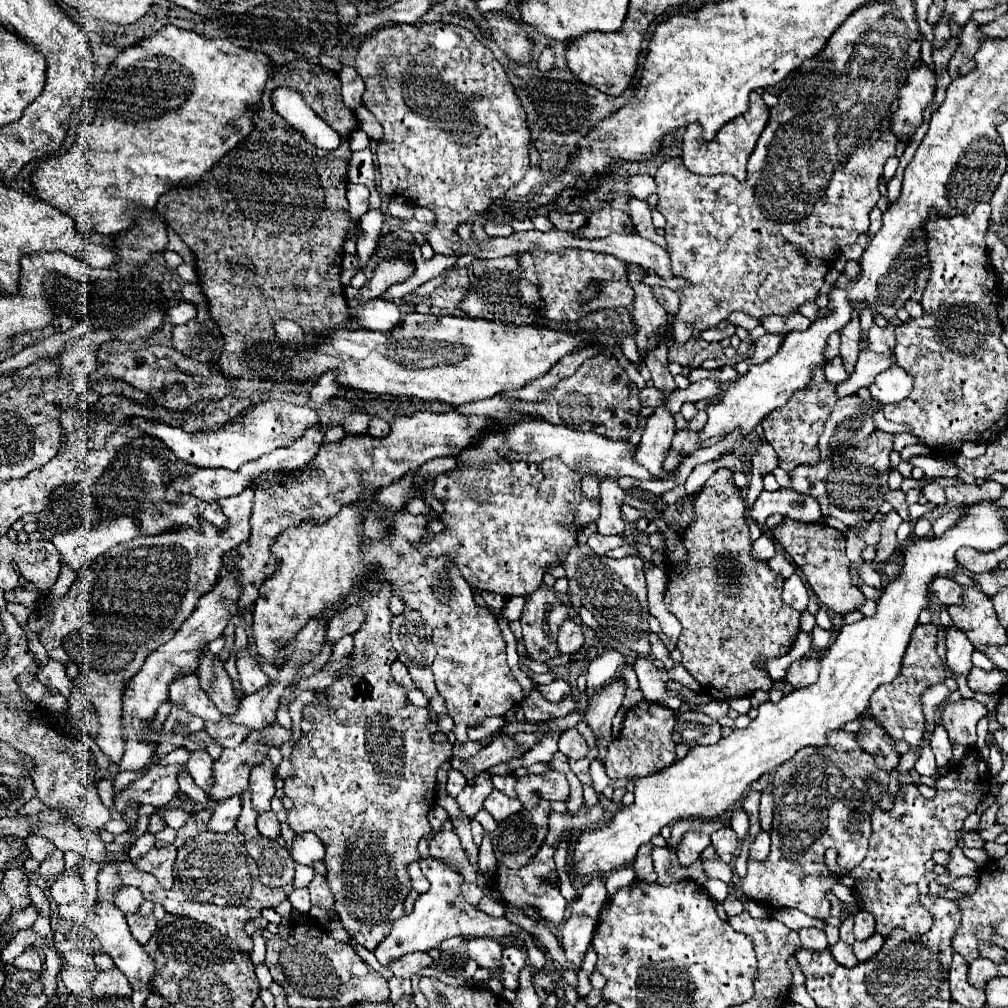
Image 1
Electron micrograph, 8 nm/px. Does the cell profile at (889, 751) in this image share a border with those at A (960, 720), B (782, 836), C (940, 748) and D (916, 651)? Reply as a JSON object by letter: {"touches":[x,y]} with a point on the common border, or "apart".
{"A":"apart","B":{"touches":[869,755]},"C":"apart","D":{"touches":[880,722]}}

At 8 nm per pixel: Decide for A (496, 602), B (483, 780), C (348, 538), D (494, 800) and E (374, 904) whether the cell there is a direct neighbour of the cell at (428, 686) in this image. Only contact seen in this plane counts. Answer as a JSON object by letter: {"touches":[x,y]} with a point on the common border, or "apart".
{"A":"apart","B":"apart","C":{"touches":[432,642]},"D":"apart","E":{"touches":[391,640]}}

